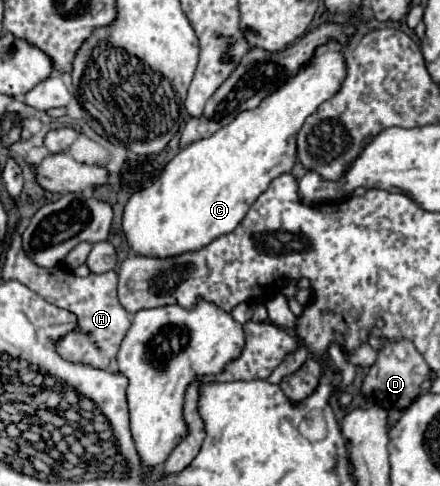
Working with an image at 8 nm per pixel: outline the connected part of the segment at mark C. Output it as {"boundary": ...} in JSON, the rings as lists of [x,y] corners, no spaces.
{"boundary":[[[330,42],[320,46],[314,54],[310,66],[302,68],[290,82],[278,88],[274,94],[266,96],[258,108],[242,112],[234,122],[214,132],[212,136],[192,142],[182,148],[166,166],[158,180],[154,180],[148,188],[142,188],[130,196],[122,214],[122,230],[128,246],[138,256],[154,256],[154,258],[170,258],[184,252],[194,252],[208,246],[218,236],[230,234],[238,222],[246,216],[246,210],[254,204],[258,194],[266,190],[266,186],[284,172],[290,172],[296,164],[296,146],[294,138],[302,126],[302,122],[314,114],[314,110],[338,92],[342,78],[346,76],[346,66],[342,58],[342,44]]]}

